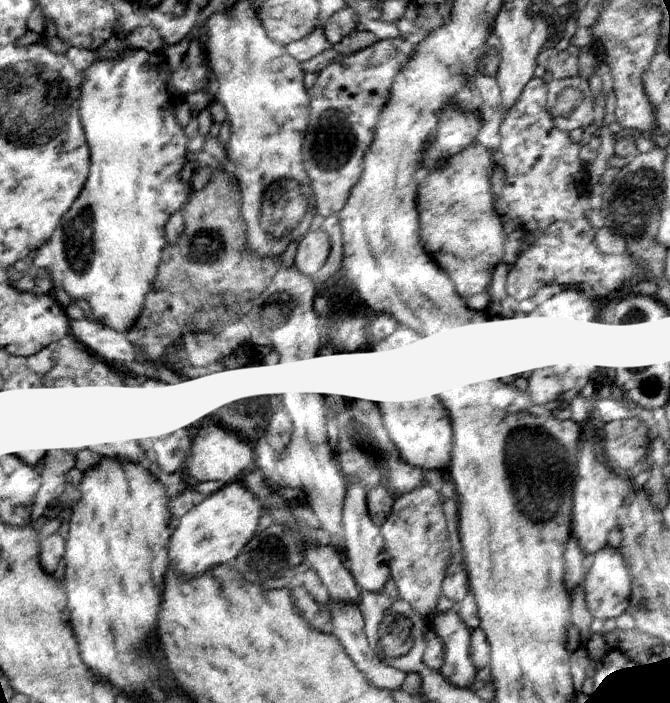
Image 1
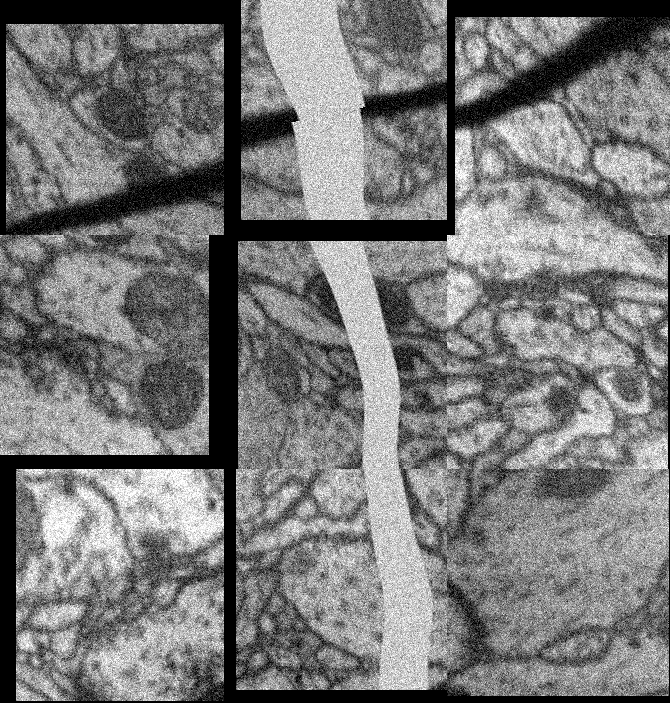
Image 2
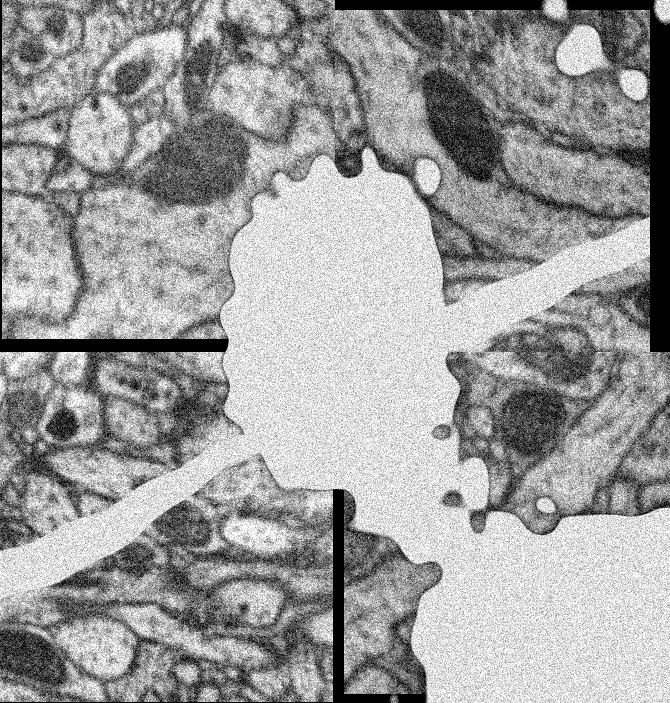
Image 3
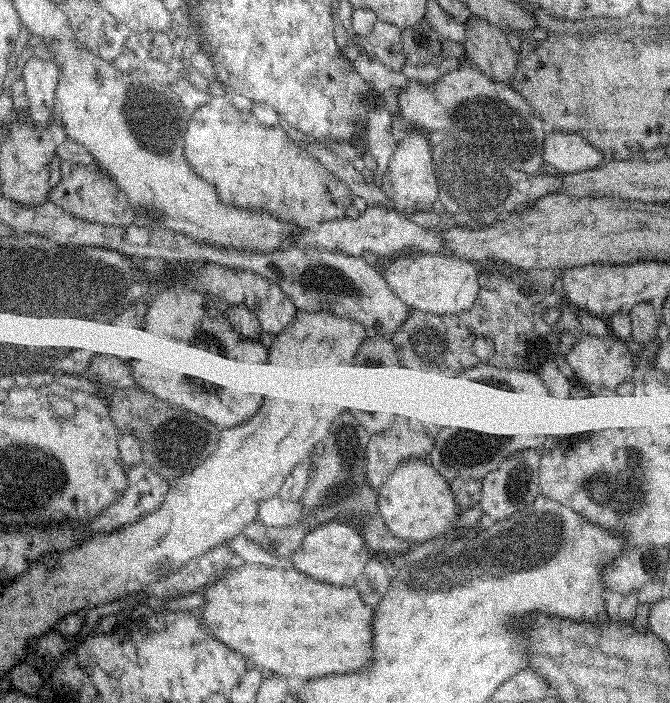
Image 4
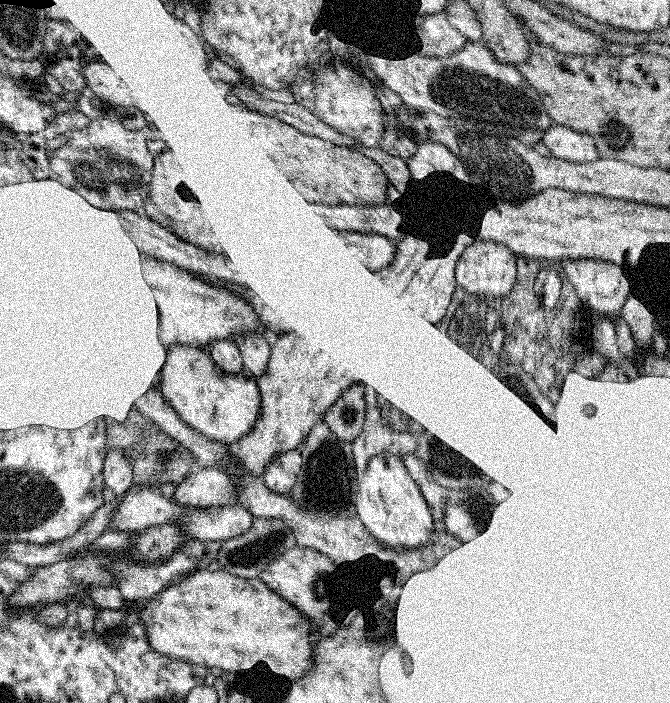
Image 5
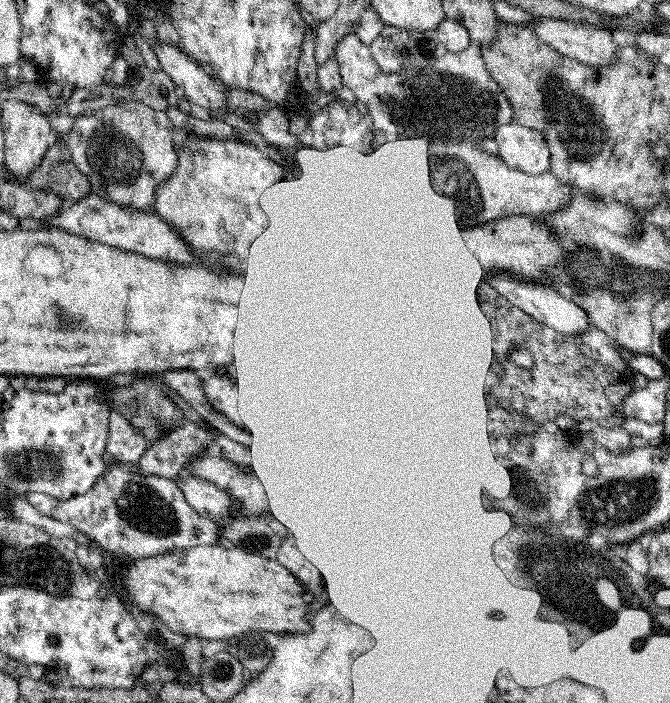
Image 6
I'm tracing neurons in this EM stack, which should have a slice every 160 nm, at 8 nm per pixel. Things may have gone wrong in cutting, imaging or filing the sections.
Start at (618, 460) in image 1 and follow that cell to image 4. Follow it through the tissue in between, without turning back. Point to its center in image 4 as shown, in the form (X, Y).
(488, 46)

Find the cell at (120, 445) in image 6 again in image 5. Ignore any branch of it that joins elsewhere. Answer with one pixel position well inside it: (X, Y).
(118, 473)

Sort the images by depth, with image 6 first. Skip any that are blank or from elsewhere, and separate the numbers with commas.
6, 5, 4, 3, 2, 1

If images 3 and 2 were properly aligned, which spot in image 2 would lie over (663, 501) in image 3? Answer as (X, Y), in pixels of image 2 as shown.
(322, 469)

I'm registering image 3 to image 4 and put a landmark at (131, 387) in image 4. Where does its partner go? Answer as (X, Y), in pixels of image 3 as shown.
(482, 366)

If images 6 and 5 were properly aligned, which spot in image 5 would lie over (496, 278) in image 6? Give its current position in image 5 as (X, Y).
(535, 243)

